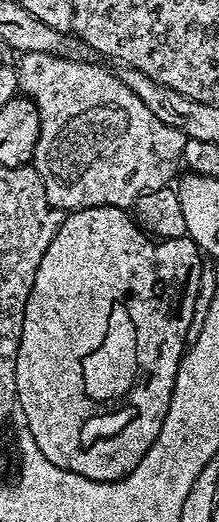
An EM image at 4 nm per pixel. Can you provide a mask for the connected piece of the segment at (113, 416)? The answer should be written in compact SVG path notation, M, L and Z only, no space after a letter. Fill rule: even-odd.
M121 206L71 210L63 217L56 236L52 236L52 244L48 244L48 252L44 252L44 260L40 260L40 268L36 268L32 292L24 308L24 328L20 336L20 348L16 352L16 392L18 393L16 406L20 414L22 410L23 416L26 417L24 426L32 432L36 448L40 448L40 452L44 452L44 456L48 456L52 464L68 472L76 472L88 480L115 482L128 476L128 472L132 472L132 468L136 468L136 464L144 460L144 452L148 452L156 436L160 436L160 424L164 424L164 416L172 400L176 372L182 362L182 355L188 349L186 337L192 321L203 263L202 251L188 236L155 240Z

